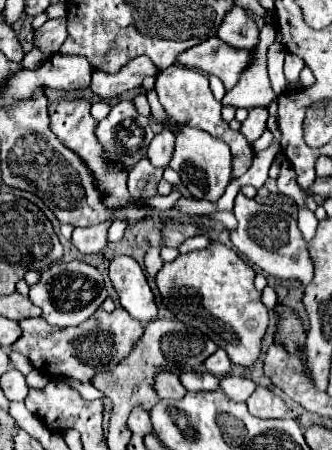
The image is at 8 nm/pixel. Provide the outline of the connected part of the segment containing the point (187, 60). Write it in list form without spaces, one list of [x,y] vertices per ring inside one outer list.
[[[217,38],[201,42],[199,46],[185,50],[183,54],[177,56],[177,64],[185,68],[193,68],[207,76],[209,74],[219,76],[227,90],[231,90],[237,84],[239,74],[243,72],[247,62],[249,62],[249,50],[235,50],[219,42]]]

